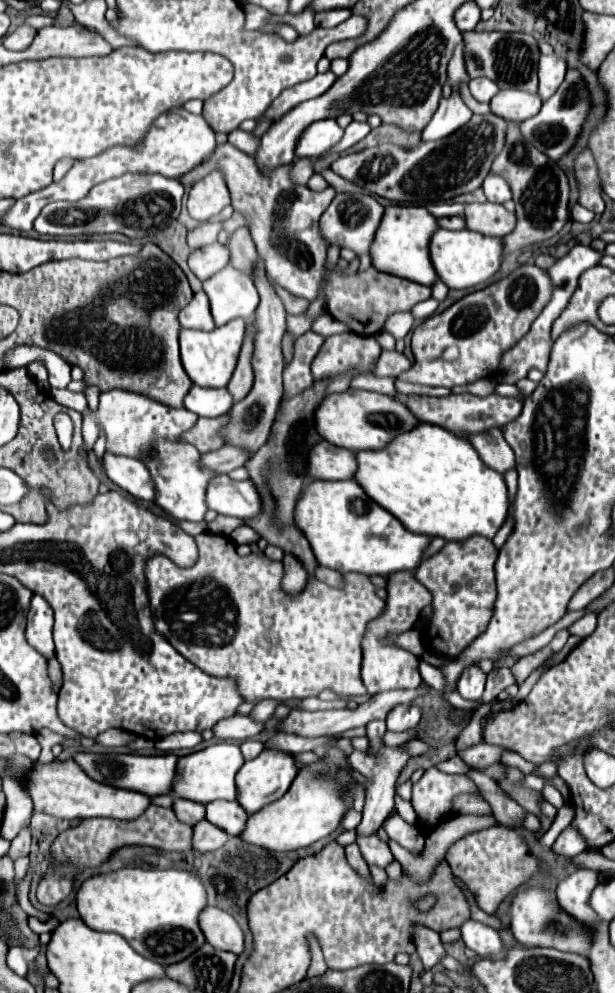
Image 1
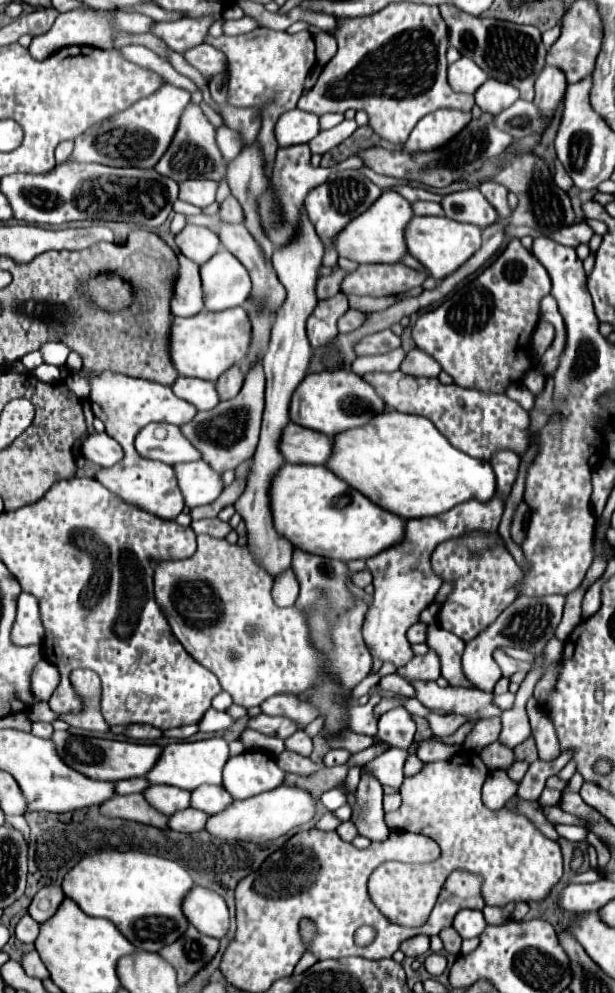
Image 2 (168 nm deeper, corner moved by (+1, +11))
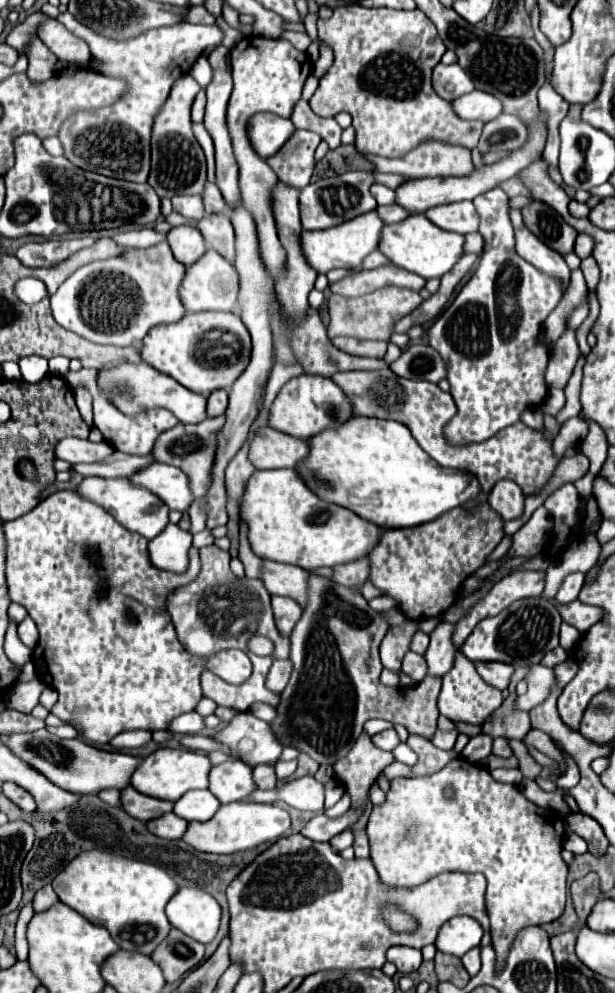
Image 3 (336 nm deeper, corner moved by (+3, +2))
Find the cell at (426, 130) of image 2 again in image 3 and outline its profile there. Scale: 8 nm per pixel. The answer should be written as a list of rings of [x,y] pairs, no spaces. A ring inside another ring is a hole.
[[[425,140],[409,154],[387,160],[381,156],[367,156],[381,172],[397,172],[401,176],[461,176],[473,170],[471,150],[465,146],[455,146],[443,140]]]

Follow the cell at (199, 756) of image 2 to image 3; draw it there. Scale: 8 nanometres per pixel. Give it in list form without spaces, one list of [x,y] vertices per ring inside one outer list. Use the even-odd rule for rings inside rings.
[[[159,748],[151,756],[147,756],[141,766],[133,774],[131,786],[139,790],[141,794],[165,798],[171,802],[177,802],[185,792],[195,788],[207,788],[209,786],[209,772],[213,764],[207,754],[203,752],[191,752],[191,750],[175,750],[175,748]]]

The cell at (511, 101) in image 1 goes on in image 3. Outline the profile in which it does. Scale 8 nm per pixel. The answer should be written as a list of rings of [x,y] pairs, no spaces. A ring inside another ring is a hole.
[[[473,90],[465,94],[465,98],[457,98],[457,102],[453,102],[453,110],[457,110],[461,118],[491,122],[503,112],[503,106],[501,106],[501,100],[495,98],[493,94]]]

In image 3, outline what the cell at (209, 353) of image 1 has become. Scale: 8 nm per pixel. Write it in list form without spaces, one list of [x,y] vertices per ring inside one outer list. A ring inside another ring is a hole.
[[[197,312],[187,314],[173,326],[153,328],[143,340],[141,356],[147,364],[175,378],[185,388],[209,396],[217,388],[229,388],[249,364],[251,336],[237,314]]]

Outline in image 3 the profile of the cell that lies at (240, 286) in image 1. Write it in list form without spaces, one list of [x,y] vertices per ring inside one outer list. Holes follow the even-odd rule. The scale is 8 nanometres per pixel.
[[[207,250],[199,262],[187,268],[185,282],[181,284],[181,300],[185,302],[187,312],[205,312],[205,310],[217,310],[217,312],[231,312],[235,308],[239,294],[239,274],[235,266],[221,258],[215,250]]]

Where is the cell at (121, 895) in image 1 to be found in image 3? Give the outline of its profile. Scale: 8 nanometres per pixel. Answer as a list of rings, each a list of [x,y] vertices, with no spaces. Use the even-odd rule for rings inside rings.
[[[91,850],[71,860],[71,864],[55,876],[53,890],[63,904],[77,910],[83,918],[105,926],[119,948],[151,956],[171,930],[165,906],[173,894],[177,894],[179,884],[159,864]]]

